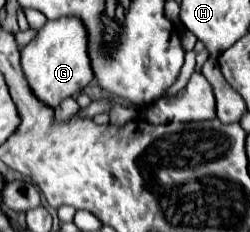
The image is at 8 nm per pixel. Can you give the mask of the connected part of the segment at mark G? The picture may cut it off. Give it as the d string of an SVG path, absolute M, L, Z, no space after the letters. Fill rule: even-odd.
M63 16L59 20L47 20L35 38L21 50L23 72L29 80L31 90L41 102L57 108L61 100L73 96L75 92L81 92L93 80L87 44L87 28L83 28L81 20L75 16Z

